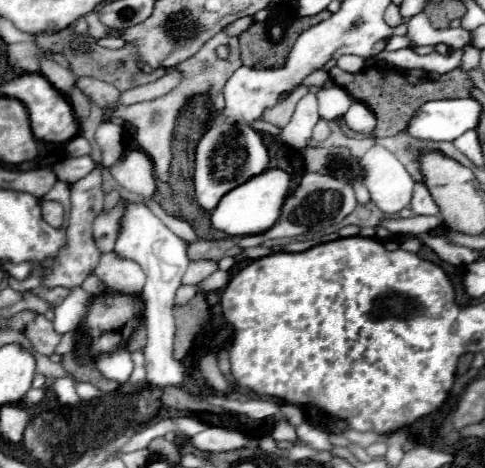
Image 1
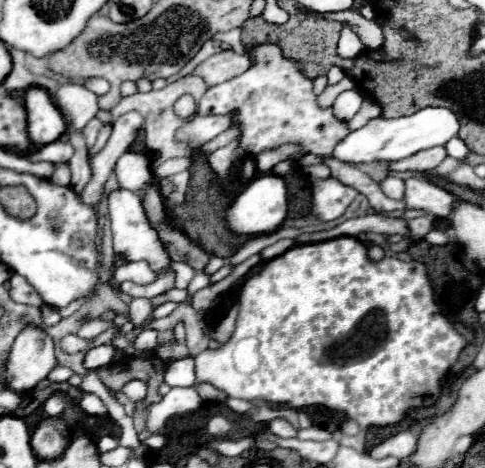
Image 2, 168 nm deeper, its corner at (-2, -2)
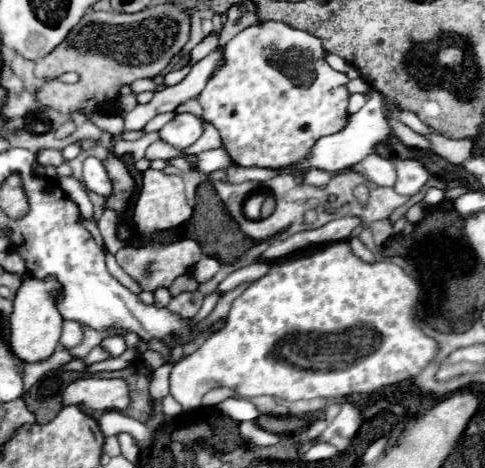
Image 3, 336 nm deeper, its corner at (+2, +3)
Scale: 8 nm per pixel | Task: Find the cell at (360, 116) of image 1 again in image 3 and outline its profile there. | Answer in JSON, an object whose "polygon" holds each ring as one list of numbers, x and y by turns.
{"polygon":[[363,160,355,166,355,170,361,172,367,180,375,182,377,186,391,188,397,180,393,160]]}

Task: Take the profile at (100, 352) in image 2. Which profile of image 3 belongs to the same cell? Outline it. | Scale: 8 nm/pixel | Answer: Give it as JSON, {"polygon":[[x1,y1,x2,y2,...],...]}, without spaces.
{"polygon":[[27,274,23,280,15,300,13,300,13,314,11,314,11,350,23,362,41,362,47,360,57,344,61,332,61,314,57,312,53,292,57,290,57,282,53,278,37,280,35,276]]}

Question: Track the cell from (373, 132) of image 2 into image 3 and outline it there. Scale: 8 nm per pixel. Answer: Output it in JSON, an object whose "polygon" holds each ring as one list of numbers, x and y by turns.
{"polygon":[[373,92,367,100,367,104,355,112,355,114,349,114,349,122,343,130,335,132,335,134,329,134,329,136,323,136,311,150,311,154,297,162,295,166,301,168,301,170,313,170,313,168,319,168,319,170,329,170,329,172,339,172,343,168,349,168,349,166,355,166,357,162,361,162,363,158,367,158,369,154,377,154,377,148,379,146,389,146,389,140,395,136,387,116,383,114,383,110,379,108,379,92]]}

